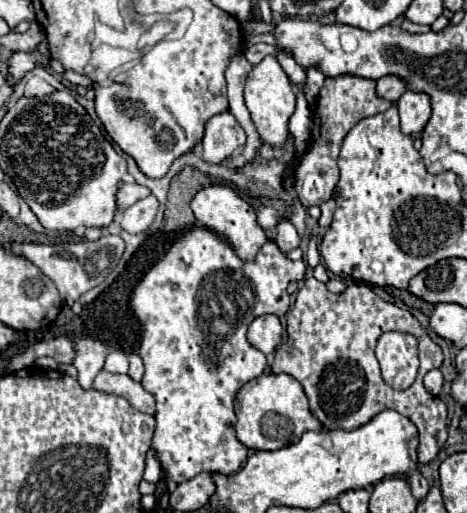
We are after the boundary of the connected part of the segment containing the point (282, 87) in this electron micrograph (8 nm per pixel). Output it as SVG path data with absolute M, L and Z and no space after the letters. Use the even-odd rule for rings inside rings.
M266 57L262 63L254 65L254 69L248 75L246 81L246 89L244 89L244 97L246 97L246 107L252 115L252 121L260 133L260 139L272 147L282 147L286 145L290 131L288 131L288 119L294 113L296 107L296 93L294 87L288 79L288 75L282 71L280 63L274 57Z

